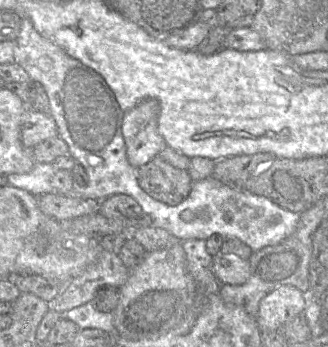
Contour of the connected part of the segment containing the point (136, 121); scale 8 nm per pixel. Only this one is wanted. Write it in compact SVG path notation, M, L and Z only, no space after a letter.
M156 99L140 102L124 114L122 134L126 157L138 169L158 156L167 144L158 131L160 105Z

